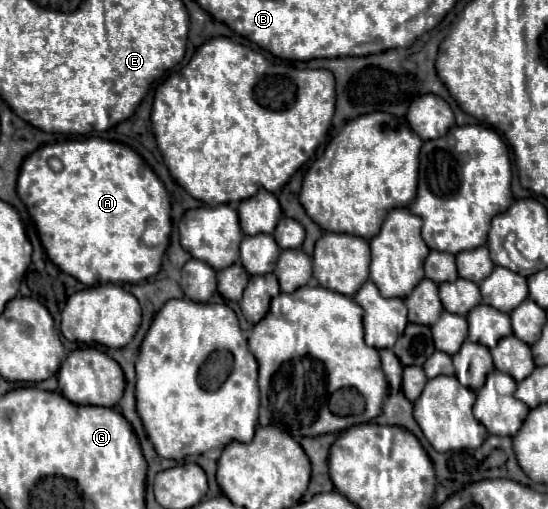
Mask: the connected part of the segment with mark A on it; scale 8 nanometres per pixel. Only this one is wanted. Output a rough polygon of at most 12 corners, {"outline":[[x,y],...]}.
{"outline":[[42,145],[18,195],[88,287],[158,273],[170,197],[128,145]]}

